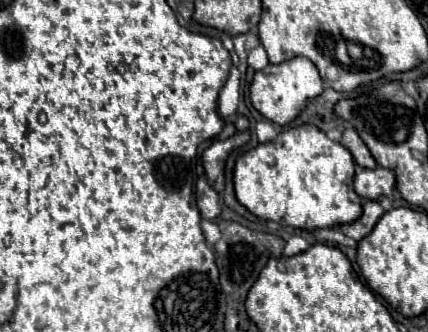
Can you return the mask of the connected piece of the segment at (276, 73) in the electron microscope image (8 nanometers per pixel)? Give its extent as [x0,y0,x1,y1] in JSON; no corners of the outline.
[251,57,323,125]

